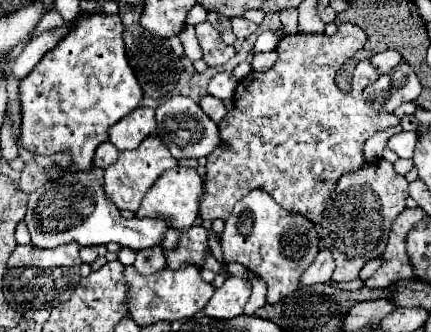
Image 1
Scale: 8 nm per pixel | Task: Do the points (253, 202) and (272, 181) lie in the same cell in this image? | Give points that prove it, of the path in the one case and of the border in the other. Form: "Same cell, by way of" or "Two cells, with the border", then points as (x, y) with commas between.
Two cells, with the border (225, 222), (240, 199), (243, 199), (252, 191), (262, 190), (272, 195), (274, 201), (284, 209), (298, 215), (303, 215), (306, 219), (317, 224)

